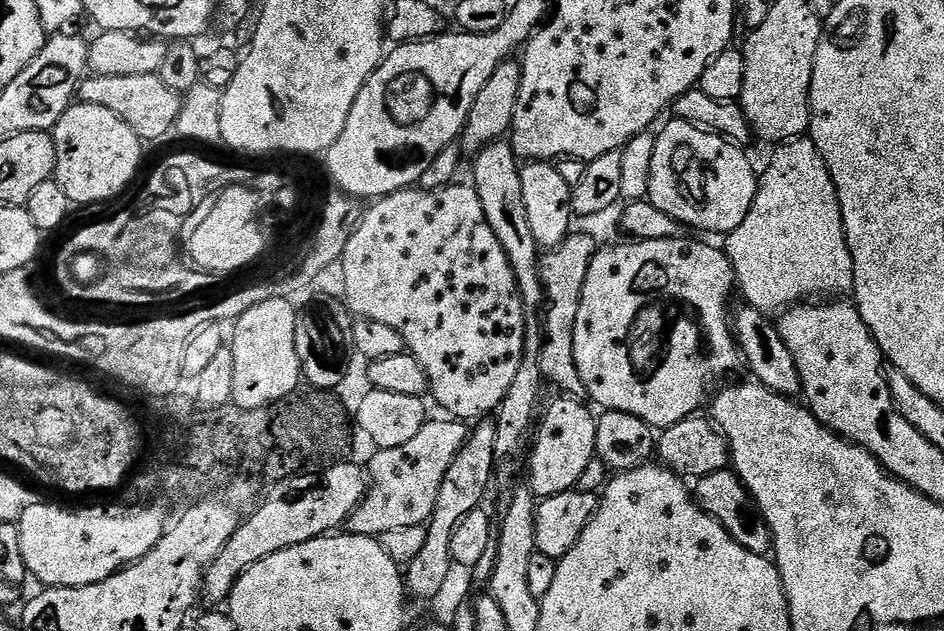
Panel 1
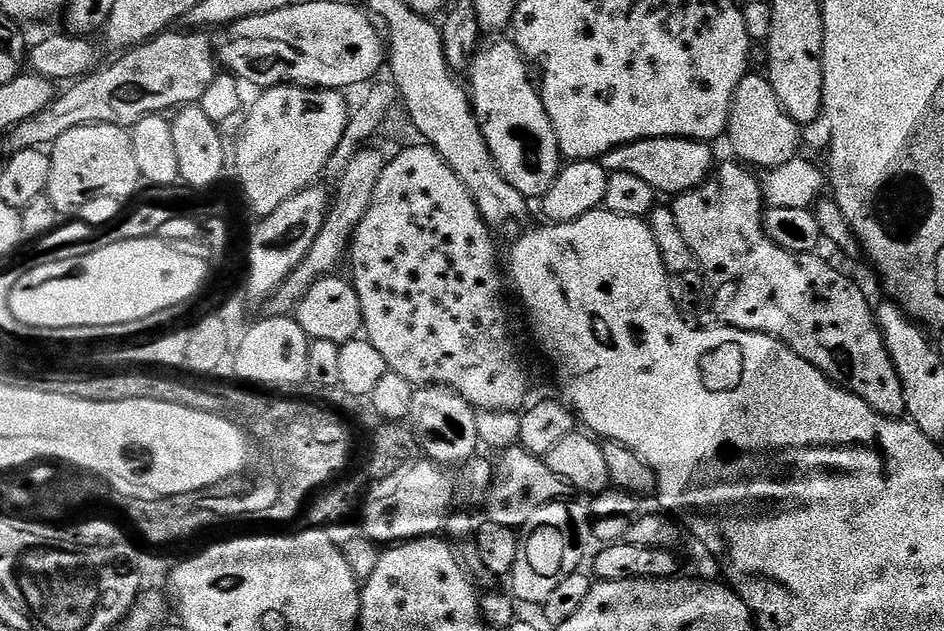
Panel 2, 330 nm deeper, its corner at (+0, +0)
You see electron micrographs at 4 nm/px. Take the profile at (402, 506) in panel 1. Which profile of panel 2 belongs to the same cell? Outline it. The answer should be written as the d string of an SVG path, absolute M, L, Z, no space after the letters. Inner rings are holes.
M519 446L503 449L499 456L500 461L497 459L494 464L490 489L491 523L519 530L524 527L530 514L534 514L534 510L546 506L552 500L559 500L569 495L568 483L550 470L547 459L538 457Z

